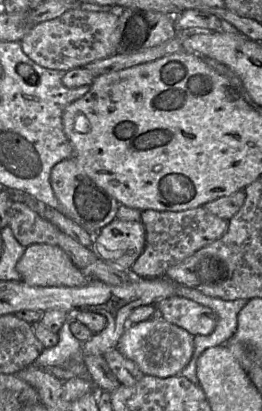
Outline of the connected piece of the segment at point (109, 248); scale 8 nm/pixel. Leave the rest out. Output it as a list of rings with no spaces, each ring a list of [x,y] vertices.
[[[115,218],[98,232],[90,248],[97,258],[130,271],[145,244],[146,230],[140,220]]]

